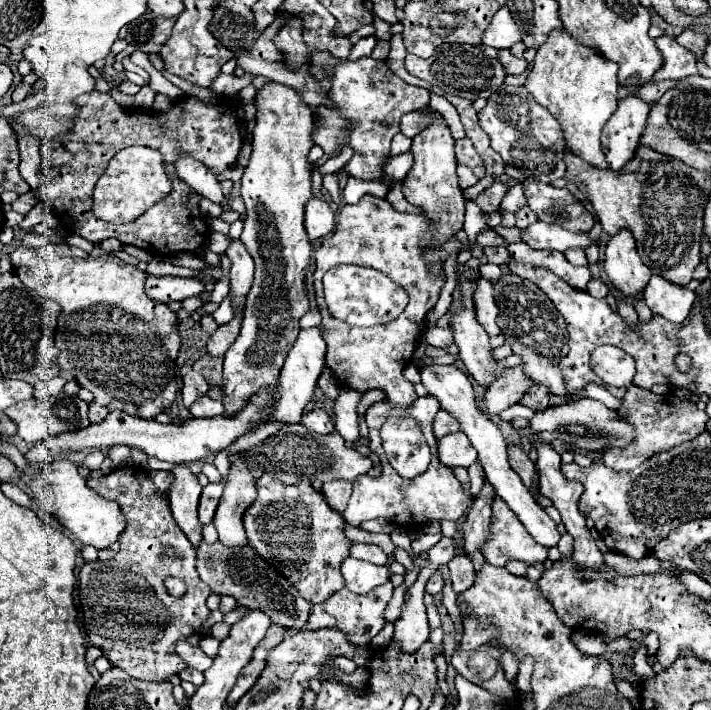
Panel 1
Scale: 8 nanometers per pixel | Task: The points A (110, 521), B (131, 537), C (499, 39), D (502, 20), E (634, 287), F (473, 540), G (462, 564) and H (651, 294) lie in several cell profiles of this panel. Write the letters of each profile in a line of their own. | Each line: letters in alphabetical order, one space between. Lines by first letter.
A
B
C D
E
F
G
H

